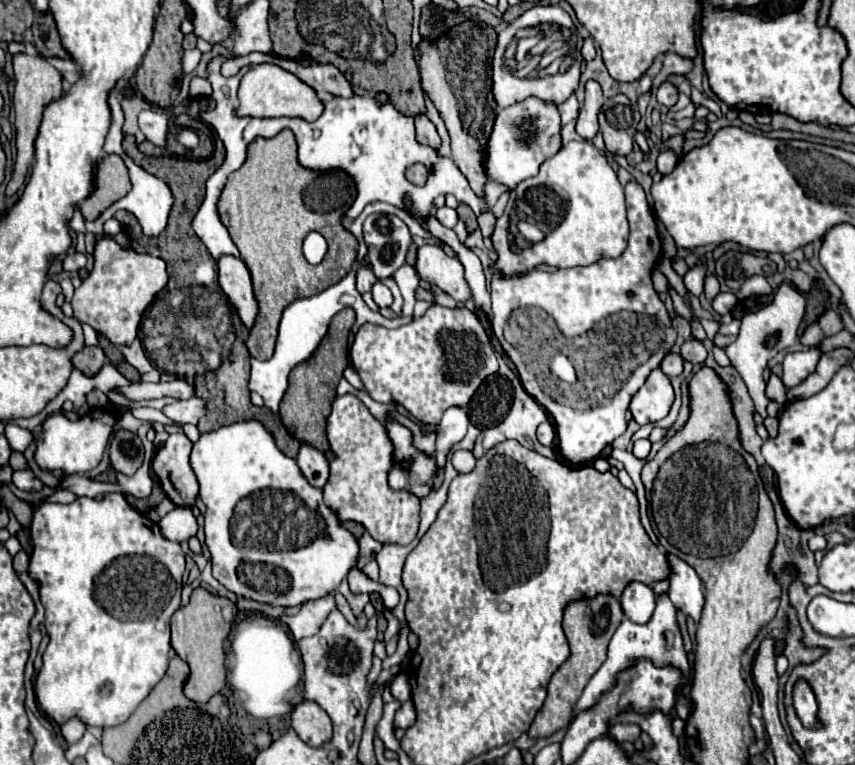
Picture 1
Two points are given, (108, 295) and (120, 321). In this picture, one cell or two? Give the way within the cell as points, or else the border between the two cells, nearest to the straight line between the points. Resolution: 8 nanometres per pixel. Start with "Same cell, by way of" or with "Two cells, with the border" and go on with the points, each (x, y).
Same cell, by way of (115, 310)

